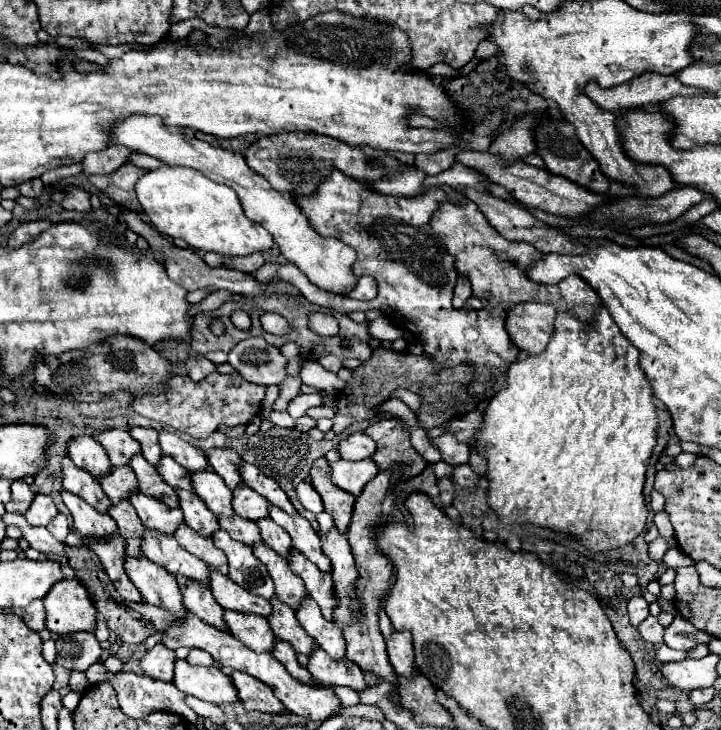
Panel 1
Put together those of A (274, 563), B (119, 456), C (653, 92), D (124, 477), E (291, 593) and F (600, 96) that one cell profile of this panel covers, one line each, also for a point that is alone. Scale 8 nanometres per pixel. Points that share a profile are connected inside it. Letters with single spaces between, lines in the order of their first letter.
A E
B
C F
D

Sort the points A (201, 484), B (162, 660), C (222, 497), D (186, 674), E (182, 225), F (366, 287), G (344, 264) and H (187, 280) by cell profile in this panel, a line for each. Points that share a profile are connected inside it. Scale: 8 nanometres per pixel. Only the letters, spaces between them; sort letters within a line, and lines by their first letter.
A C
B
D
E
F
G
H

